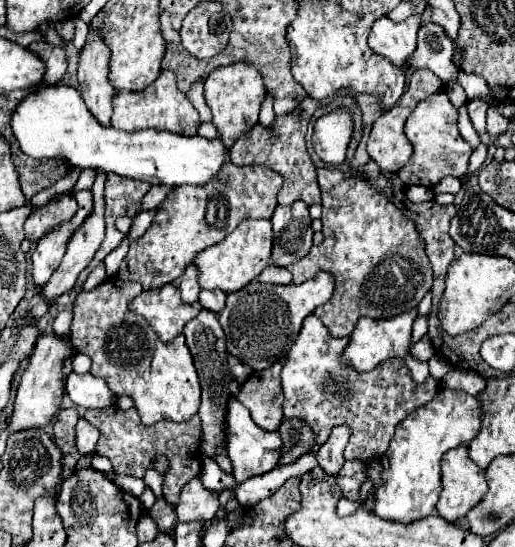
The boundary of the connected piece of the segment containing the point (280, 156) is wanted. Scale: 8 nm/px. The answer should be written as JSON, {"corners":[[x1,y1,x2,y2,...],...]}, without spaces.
{"corners":[[305,98,291,114,285,116,277,116,275,122,275,132,267,132,265,126,257,124,255,128,251,128,249,132,245,132,235,146,231,148,231,160,237,166,247,166,247,164,263,164,279,174,283,174,283,192,279,192,277,200,279,204,293,204,297,200,303,200,305,204,319,204,321,202,321,190,317,184,317,168,307,152,305,146,305,134,307,134,307,126,309,120,313,116,313,112,321,106,319,100,313,98]]}

